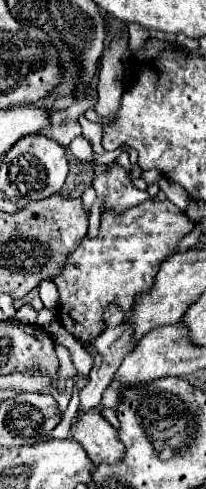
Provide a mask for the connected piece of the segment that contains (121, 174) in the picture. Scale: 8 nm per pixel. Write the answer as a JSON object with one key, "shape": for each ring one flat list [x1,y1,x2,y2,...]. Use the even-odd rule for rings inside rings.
{"shape":[[113,165,107,173,99,175,93,181,93,187,95,187,97,199,101,199,101,209,115,211,117,215,149,199,145,191,139,191,131,185,127,171,119,165]]}

